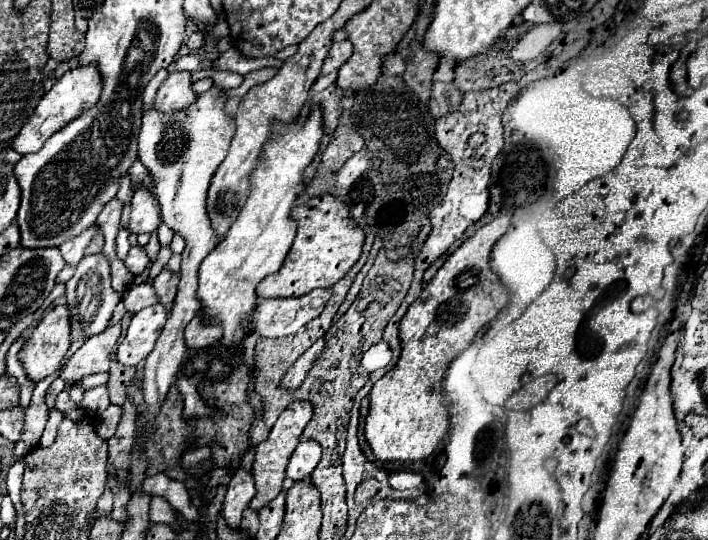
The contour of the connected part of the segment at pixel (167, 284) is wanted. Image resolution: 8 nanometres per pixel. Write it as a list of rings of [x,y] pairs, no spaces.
[[[173,255],[169,259],[169,263],[163,267],[163,271],[153,279],[153,289],[167,311],[171,309],[171,301],[175,299],[175,293],[177,293],[179,263],[181,263],[181,255]]]

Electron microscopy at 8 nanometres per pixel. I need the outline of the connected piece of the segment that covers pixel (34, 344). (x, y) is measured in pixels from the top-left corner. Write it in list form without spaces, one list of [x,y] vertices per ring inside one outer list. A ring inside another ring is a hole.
[[[67,305],[53,307],[33,329],[23,355],[23,365],[29,377],[37,383],[61,367],[69,351],[69,313]]]

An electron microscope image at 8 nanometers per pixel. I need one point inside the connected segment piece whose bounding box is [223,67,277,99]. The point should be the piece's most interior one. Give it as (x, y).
(262, 75)

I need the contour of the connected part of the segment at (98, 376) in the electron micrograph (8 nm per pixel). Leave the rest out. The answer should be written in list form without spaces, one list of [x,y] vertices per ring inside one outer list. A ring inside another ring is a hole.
[[[107,372],[95,373],[95,375],[91,375],[91,377],[85,377],[85,379],[81,379],[79,383],[81,383],[85,389],[93,389],[94,387],[99,387],[99,385],[105,385],[105,383],[109,383],[109,374]]]

